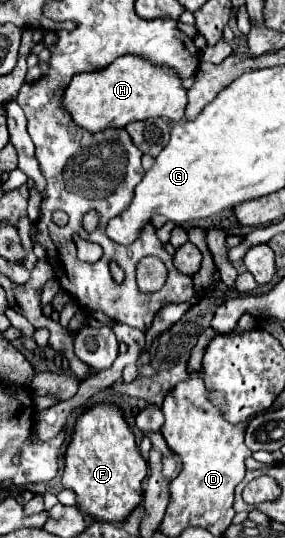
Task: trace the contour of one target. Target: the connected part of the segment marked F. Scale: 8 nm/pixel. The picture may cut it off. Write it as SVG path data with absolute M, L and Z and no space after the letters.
M101 402L79 414L63 464L63 486L77 494L79 510L99 522L123 522L143 500L141 482L147 462L139 454L123 408L117 404Z

